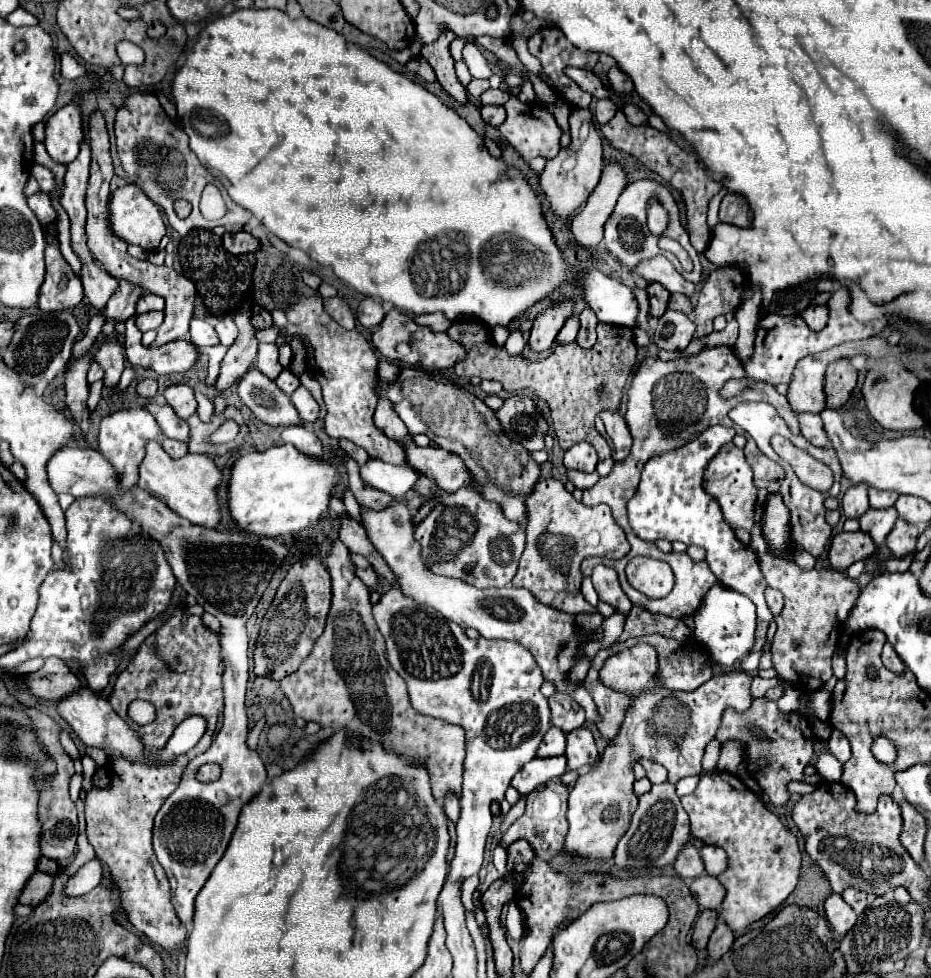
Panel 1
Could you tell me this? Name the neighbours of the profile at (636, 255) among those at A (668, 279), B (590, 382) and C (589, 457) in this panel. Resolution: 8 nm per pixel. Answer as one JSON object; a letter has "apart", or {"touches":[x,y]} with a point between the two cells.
{"A":{"touches":[670,263]},"B":"apart","C":"apart"}

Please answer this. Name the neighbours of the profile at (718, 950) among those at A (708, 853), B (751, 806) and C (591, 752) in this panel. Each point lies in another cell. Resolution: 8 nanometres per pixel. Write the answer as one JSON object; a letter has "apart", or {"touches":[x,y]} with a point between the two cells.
{"A":"apart","B":{"touches":[728,925]},"C":"apart"}

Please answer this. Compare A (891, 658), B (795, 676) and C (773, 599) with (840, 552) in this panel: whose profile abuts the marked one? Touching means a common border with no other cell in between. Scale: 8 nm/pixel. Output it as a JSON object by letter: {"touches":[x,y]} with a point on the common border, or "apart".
{"A":"apart","B":{"touches":[835,568]},"C":"apart"}

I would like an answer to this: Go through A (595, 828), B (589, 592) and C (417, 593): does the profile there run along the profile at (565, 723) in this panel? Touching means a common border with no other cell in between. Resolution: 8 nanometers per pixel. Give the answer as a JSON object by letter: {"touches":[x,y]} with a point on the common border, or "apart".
{"A":"apart","B":"apart","C":{"touches":[564,691]}}

